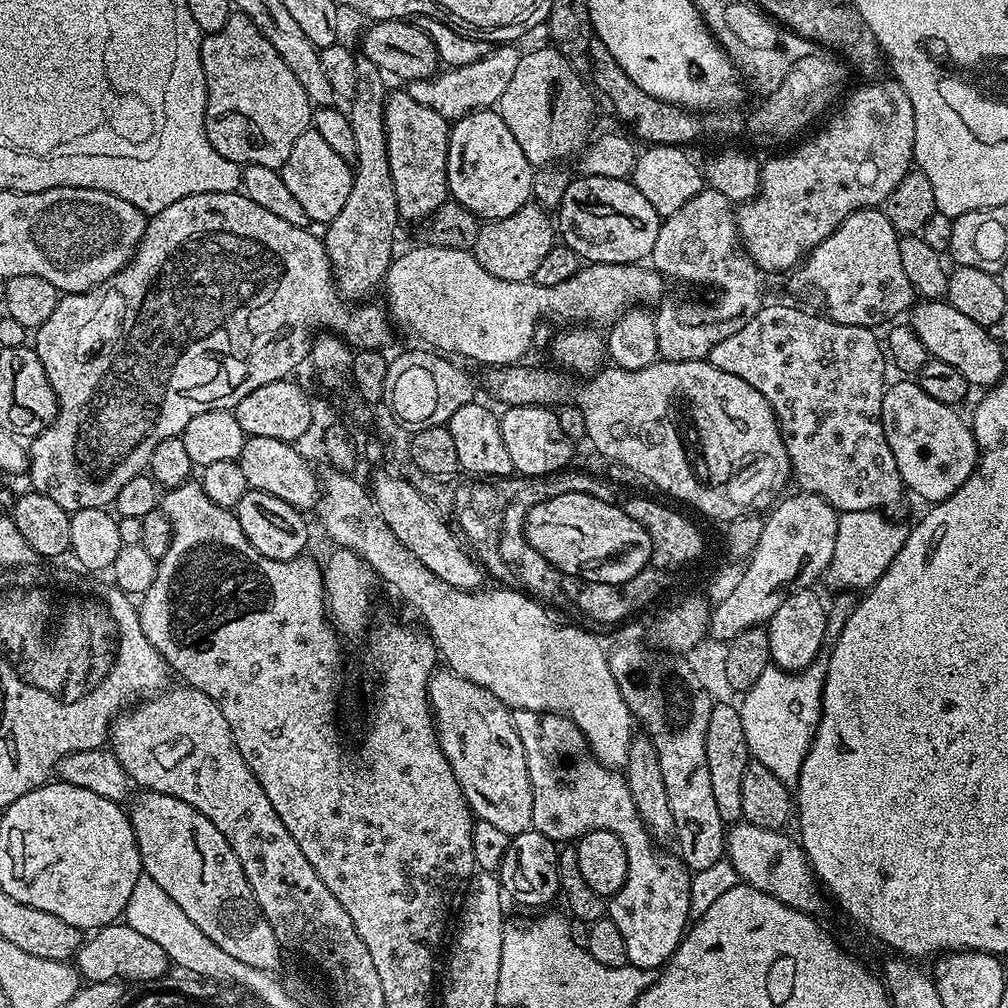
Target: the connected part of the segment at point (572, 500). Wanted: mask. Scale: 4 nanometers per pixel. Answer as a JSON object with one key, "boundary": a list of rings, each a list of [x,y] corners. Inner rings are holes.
{"boundary":[[[558,494],[558,498],[538,502],[529,510],[528,517],[524,520],[524,536],[528,539],[528,544],[534,546],[534,550],[538,550],[538,554],[542,554],[542,558],[549,560],[565,576],[580,576],[591,578],[594,581],[608,581],[609,584],[619,585],[621,581],[630,580],[643,573],[652,563],[651,538],[646,529],[640,526],[638,522],[634,522],[634,519],[624,512],[619,503],[611,504],[602,498],[594,498],[590,494]]]}

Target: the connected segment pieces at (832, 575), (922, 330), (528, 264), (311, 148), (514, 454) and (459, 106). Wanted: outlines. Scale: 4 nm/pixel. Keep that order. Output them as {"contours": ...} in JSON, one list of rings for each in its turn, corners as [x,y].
{"contours":[[[[879,509],[874,511],[848,511],[839,515],[838,536],[834,542],[834,553],[831,562],[828,564],[826,580],[840,588],[838,590],[848,590],[844,588],[860,588],[864,590],[872,587],[881,574],[888,568],[890,562],[898,554],[898,550],[902,550],[905,545],[906,538],[909,536],[911,529],[906,523],[888,520]]],[[[921,299],[915,305],[911,316],[912,329],[918,334],[918,338],[922,338],[922,346],[926,346],[929,357],[950,362],[950,366],[954,366],[954,370],[958,370],[958,374],[962,374],[962,378],[966,378],[969,385],[976,387],[977,384],[980,390],[987,390],[1005,376],[1005,349],[999,339],[987,327],[966,318],[966,315],[956,310],[947,299]]],[[[529,202],[507,218],[487,221],[481,225],[473,256],[484,270],[503,281],[529,281],[549,250],[556,244],[556,228],[542,206]]],[[[314,130],[306,131],[298,142],[290,149],[290,158],[286,158],[284,165],[279,168],[282,182],[290,189],[290,194],[298,201],[302,210],[306,210],[309,221],[317,220],[320,226],[327,226],[346,206],[346,198],[350,198],[350,186],[352,185],[353,165],[343,160],[334,149],[328,145],[326,138]]],[[[548,406],[505,407],[499,413],[502,442],[510,453],[513,469],[521,476],[546,475],[567,469],[572,460],[573,441],[565,436],[559,415]]],[[[508,44],[502,45],[501,48],[493,47],[473,64],[457,68],[445,67],[437,71],[436,75],[427,76],[425,80],[407,81],[406,91],[410,98],[414,98],[414,102],[430,106],[430,110],[438,110],[438,114],[445,116],[449,122],[455,122],[468,112],[488,110],[499,105],[521,55],[521,49],[511,48]]]]}

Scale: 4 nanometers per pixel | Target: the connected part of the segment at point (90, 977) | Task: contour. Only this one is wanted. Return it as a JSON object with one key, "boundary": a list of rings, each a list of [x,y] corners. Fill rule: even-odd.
{"boundary":[[[125,922],[108,924],[97,928],[81,944],[74,957],[76,968],[85,981],[101,984],[107,980],[157,980],[163,981],[170,972],[170,961],[165,950],[153,939],[144,938],[142,934]]]}

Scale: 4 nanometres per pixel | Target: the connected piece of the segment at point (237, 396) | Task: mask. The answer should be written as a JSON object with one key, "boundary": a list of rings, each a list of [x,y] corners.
{"boundary":[[[239,190],[190,194],[186,198],[178,198],[178,202],[166,206],[166,210],[148,220],[136,253],[127,266],[118,270],[118,274],[106,278],[106,282],[85,292],[61,295],[50,318],[46,318],[46,322],[42,322],[42,326],[34,332],[36,353],[56,395],[56,420],[46,430],[31,437],[26,473],[27,479],[32,479],[31,491],[46,494],[46,498],[58,502],[58,506],[62,506],[70,514],[78,510],[108,508],[115,505],[122,486],[126,486],[130,478],[141,475],[147,469],[150,454],[154,454],[154,446],[158,446],[158,442],[166,442],[166,438],[179,436],[186,430],[186,422],[190,422],[190,418],[198,418],[198,414],[206,414],[206,410],[235,409],[236,404],[242,402],[246,394],[250,394],[250,390],[258,390],[258,386],[266,386],[266,382],[278,382],[291,377],[292,371],[308,360],[312,341],[321,330],[341,336],[356,350],[383,349],[383,344],[392,336],[393,325],[390,323],[389,313],[381,305],[380,309],[376,304],[368,304],[372,302],[355,304],[340,295],[340,291],[336,289],[336,277],[332,274],[332,263],[324,249],[324,241],[317,233],[315,236],[308,231],[307,227],[290,226],[290,222],[270,214],[270,210],[258,206],[258,202],[250,202],[250,198],[246,198]]]}

